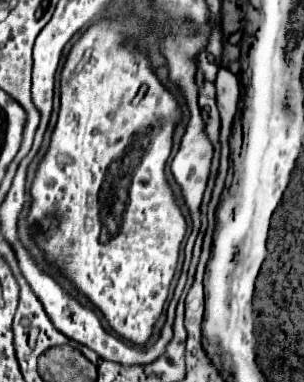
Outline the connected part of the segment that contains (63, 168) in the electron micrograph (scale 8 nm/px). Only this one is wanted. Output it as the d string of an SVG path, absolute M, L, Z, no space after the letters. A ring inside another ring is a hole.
M131 19L125 25L119 25L117 21L99 21L85 31L85 35L73 45L73 49L67 57L67 63L65 63L63 73L61 73L61 111L59 111L59 119L57 119L57 125L55 125L55 131L51 137L49 151L47 151L45 159L41 161L37 175L35 175L35 181L31 185L33 205L29 211L29 221L37 223L41 227L41 233L37 233L35 241L45 251L47 259L51 263L55 263L59 269L63 269L63 273L75 283L75 287L101 309L101 313L105 315L105 319L109 321L113 331L117 331L121 337L125 337L137 345L143 345L151 337L151 329L153 329L155 321L159 319L163 305L167 301L169 285L171 285L171 279L173 279L173 273L177 267L179 245L185 237L187 223L181 215L179 205L175 203L175 197L173 197L173 193L165 181L165 173L163 173L165 161L171 153L171 137L173 137L173 127L179 119L179 105L177 105L175 97L153 75L145 55L137 47L133 47L133 49L123 47L123 31L137 35L141 31L141 27L137 27L135 21L131 21ZM87 219L93 221L91 227L87 227Z

